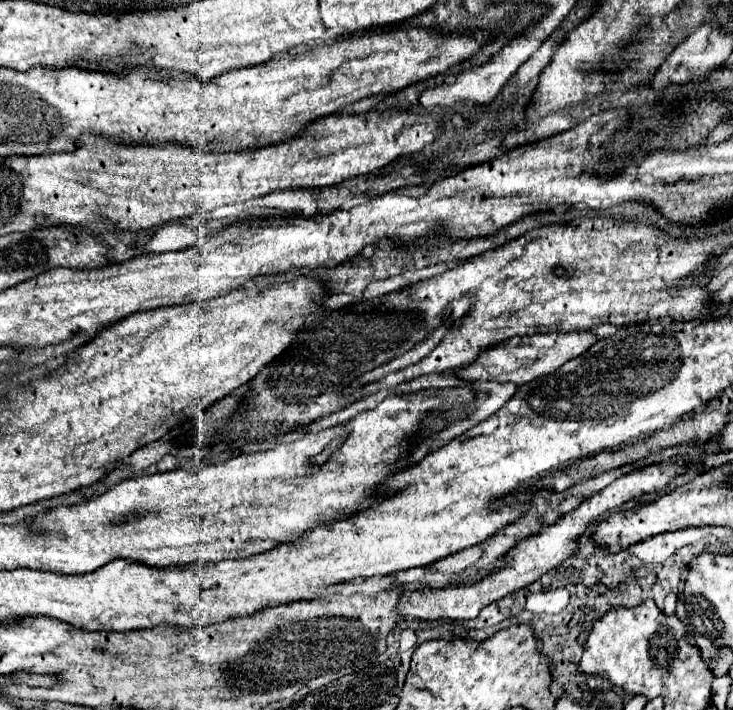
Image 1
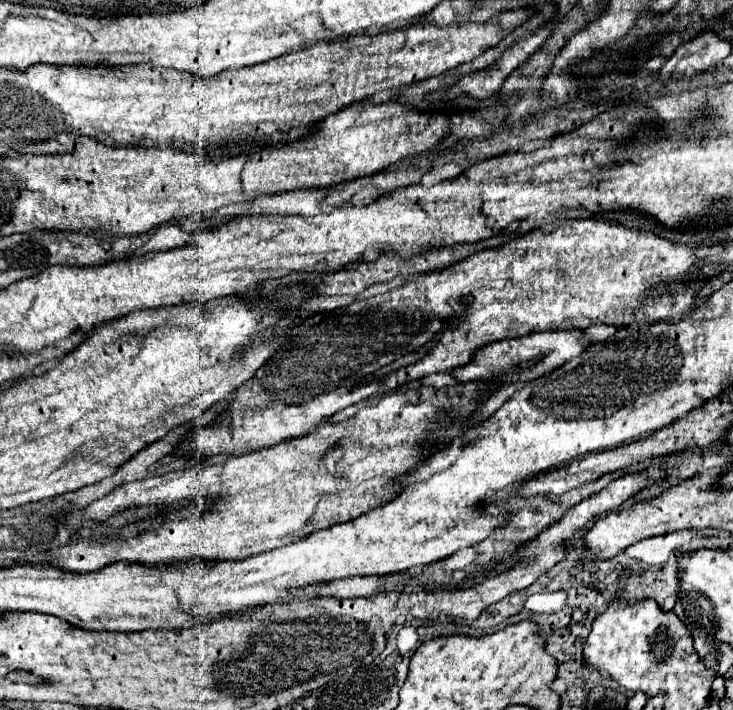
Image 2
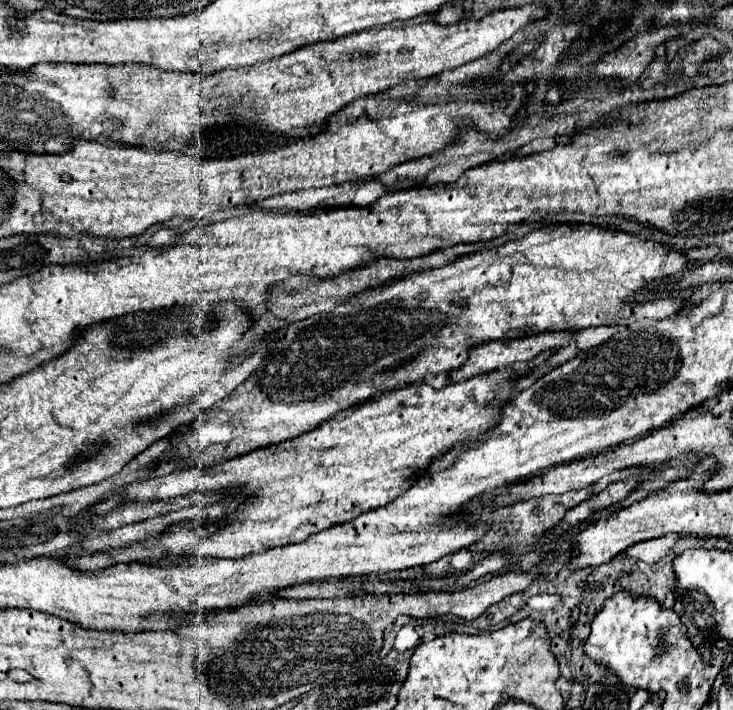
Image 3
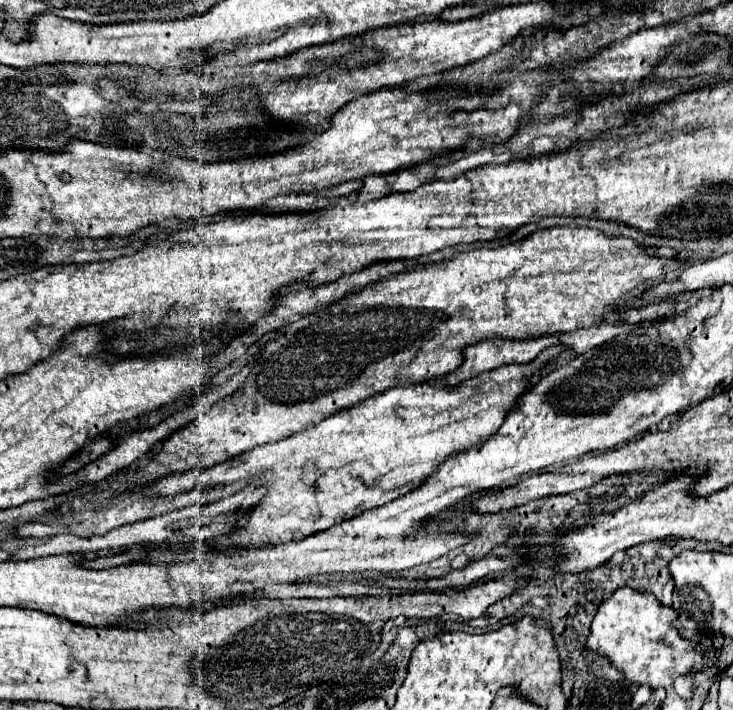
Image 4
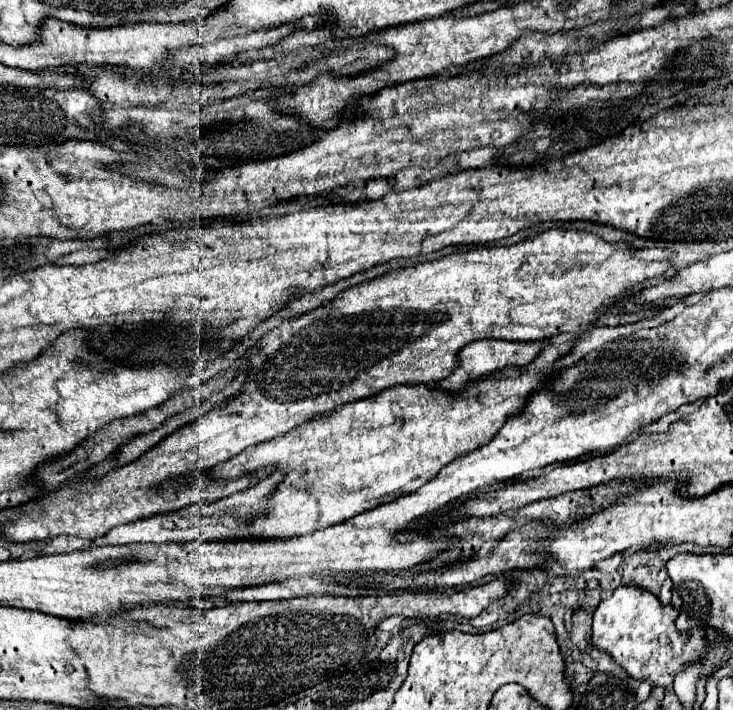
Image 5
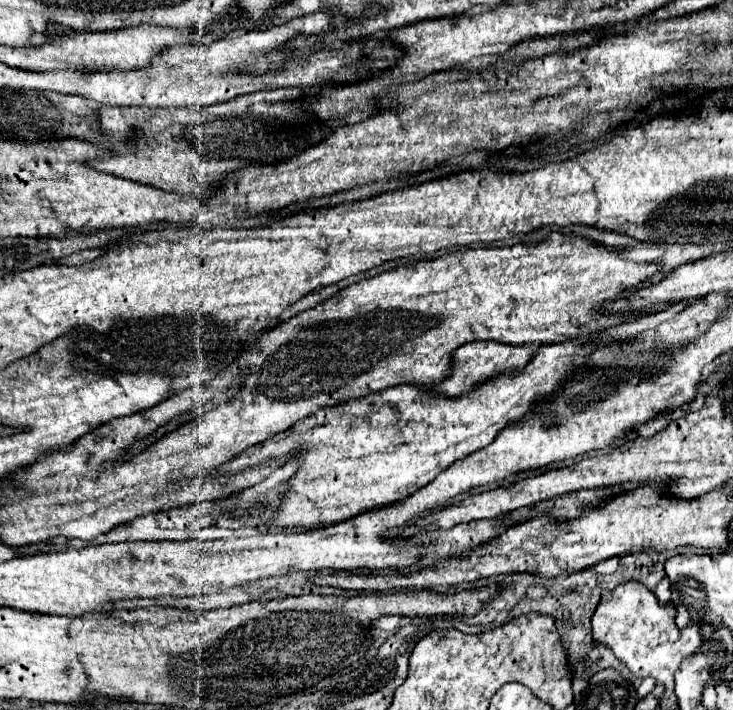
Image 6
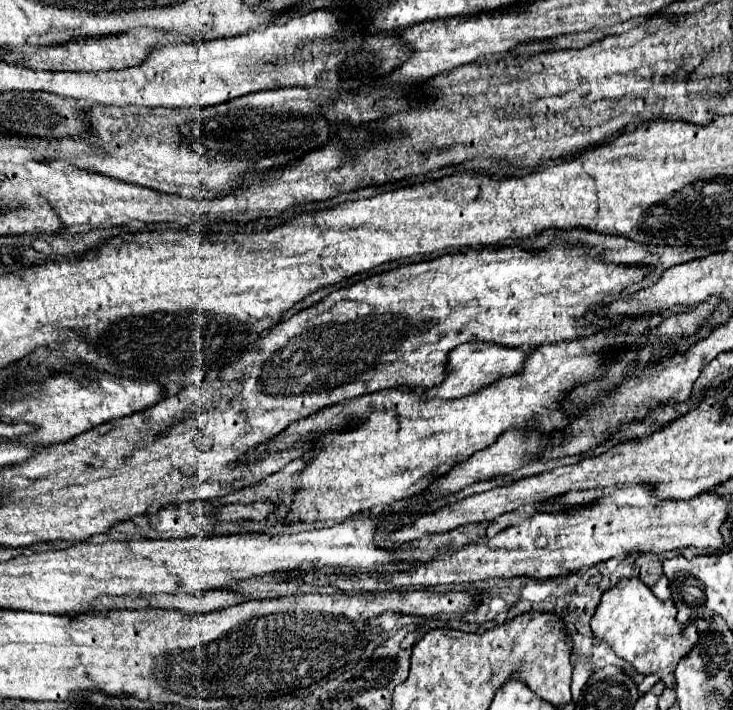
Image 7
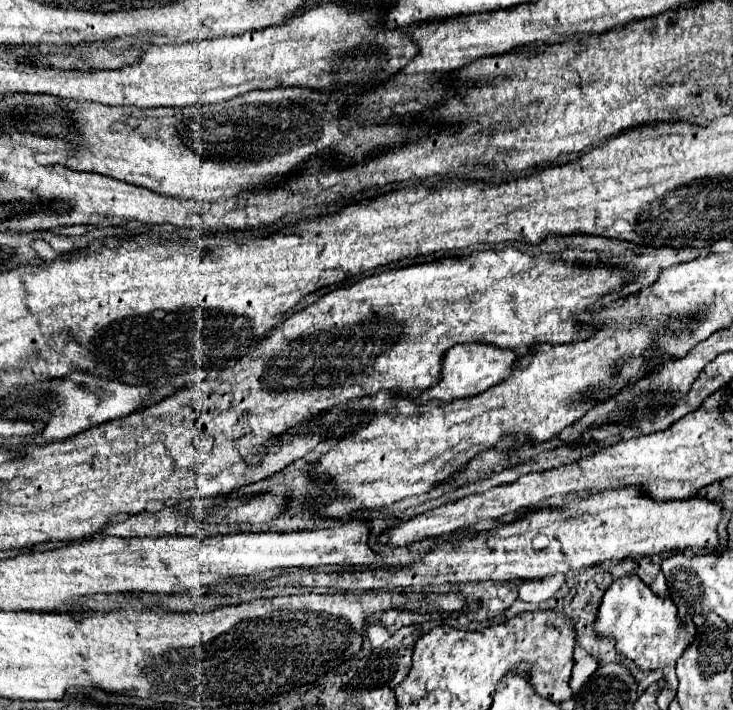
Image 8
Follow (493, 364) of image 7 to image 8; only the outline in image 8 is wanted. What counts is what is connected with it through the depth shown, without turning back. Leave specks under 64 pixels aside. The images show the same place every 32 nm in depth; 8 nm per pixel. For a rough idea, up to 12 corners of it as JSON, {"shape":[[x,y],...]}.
{"shape":[[490,344],[444,354],[440,382],[416,398],[476,396],[512,372],[518,354]]}

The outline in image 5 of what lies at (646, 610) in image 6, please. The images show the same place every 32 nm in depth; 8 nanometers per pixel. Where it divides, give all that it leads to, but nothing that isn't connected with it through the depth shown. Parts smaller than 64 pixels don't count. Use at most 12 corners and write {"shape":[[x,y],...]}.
{"shape":[[618,586],[592,644],[632,678],[672,686],[704,652],[702,630],[640,586]]}

